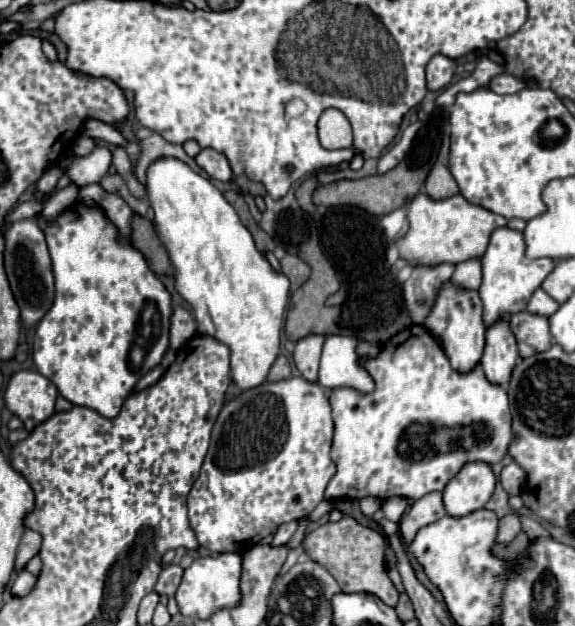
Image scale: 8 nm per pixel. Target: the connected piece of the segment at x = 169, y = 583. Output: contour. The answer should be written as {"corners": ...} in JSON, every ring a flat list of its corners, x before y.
{"corners":[[168,564,168,566,164,566,162,572,160,572,160,576,158,576,158,582,156,582,156,586,154,586,154,592,160,594,160,596,162,596,162,594,172,596,172,594,176,592,180,580,182,580,182,572,184,572,184,570,182,570,178,564]]}

